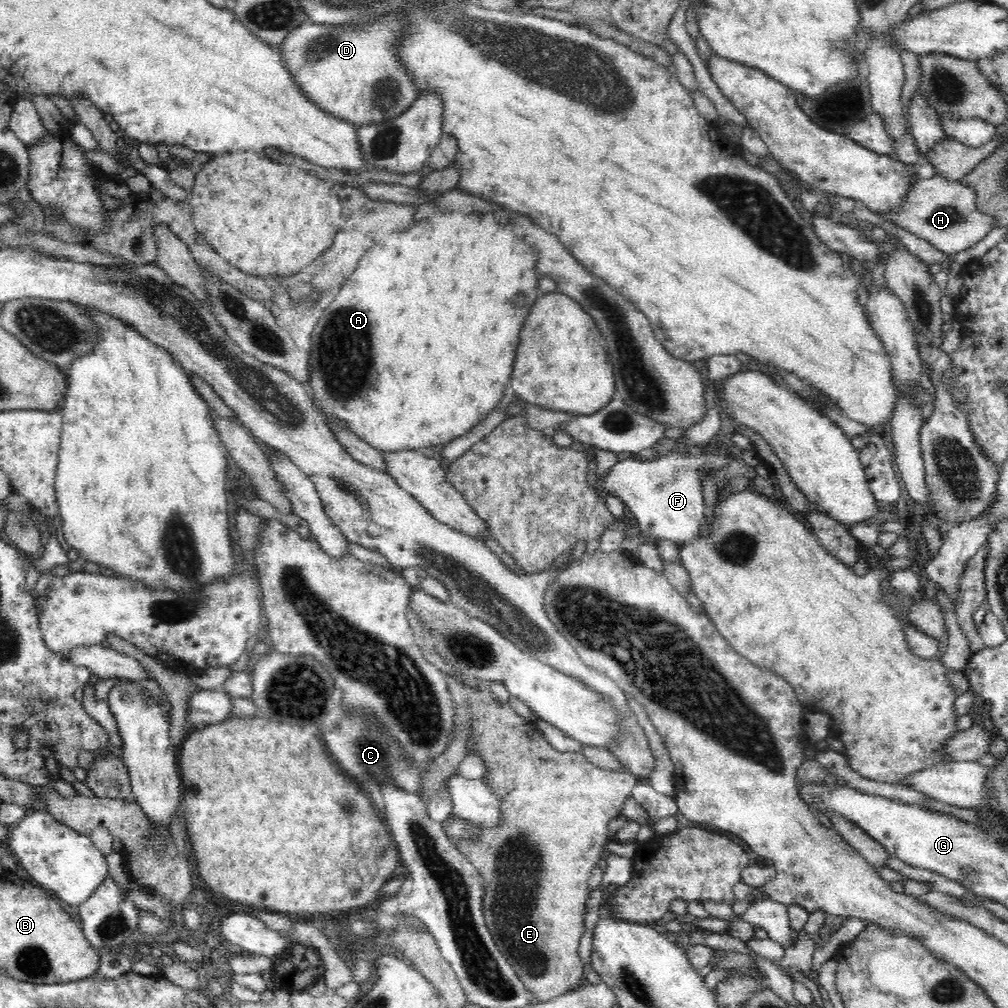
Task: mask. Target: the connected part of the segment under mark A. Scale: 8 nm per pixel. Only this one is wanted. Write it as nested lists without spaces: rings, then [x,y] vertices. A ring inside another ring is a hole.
[[[436,214],[430,220],[424,220],[409,230],[389,234],[375,243],[359,261],[356,270],[343,281],[340,292],[330,305],[325,305],[322,316],[316,323],[311,336],[310,378],[308,386],[312,388],[313,403],[327,420],[340,420],[345,428],[355,432],[364,442],[367,442],[381,452],[398,452],[398,450],[418,450],[432,448],[438,444],[448,444],[454,438],[464,436],[476,424],[480,424],[486,416],[496,408],[504,396],[504,388],[512,378],[512,372],[518,348],[518,336],[522,324],[528,316],[526,308],[530,308],[536,300],[538,276],[536,276],[536,258],[538,253],[528,247],[524,237],[516,236],[510,224],[498,224],[494,216],[466,216],[466,214]]]

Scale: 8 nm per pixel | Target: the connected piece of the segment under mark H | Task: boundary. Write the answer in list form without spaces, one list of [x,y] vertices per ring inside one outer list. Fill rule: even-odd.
[[[938,173],[931,178],[914,182],[898,210],[877,215],[891,220],[898,227],[915,234],[917,238],[924,238],[937,250],[948,255],[948,259],[952,259],[958,252],[972,248],[997,228],[996,215],[978,209],[976,189],[959,180],[950,181]]]

